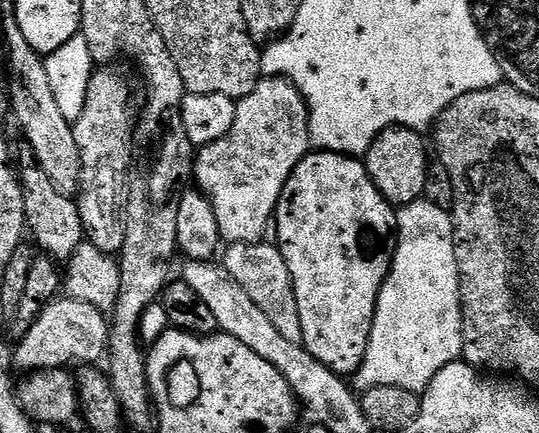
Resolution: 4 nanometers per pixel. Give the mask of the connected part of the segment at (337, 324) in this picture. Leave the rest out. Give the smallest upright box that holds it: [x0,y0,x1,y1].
[274,150,398,374]

